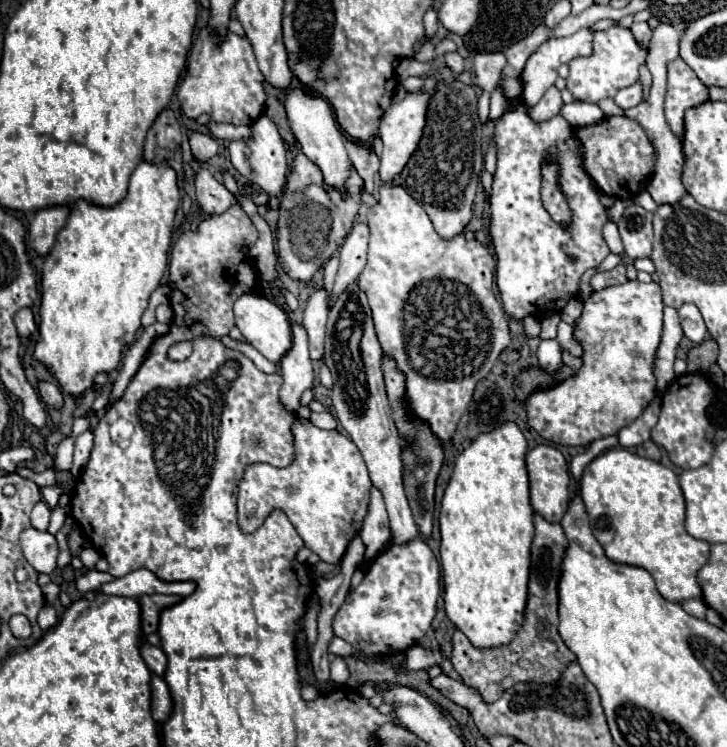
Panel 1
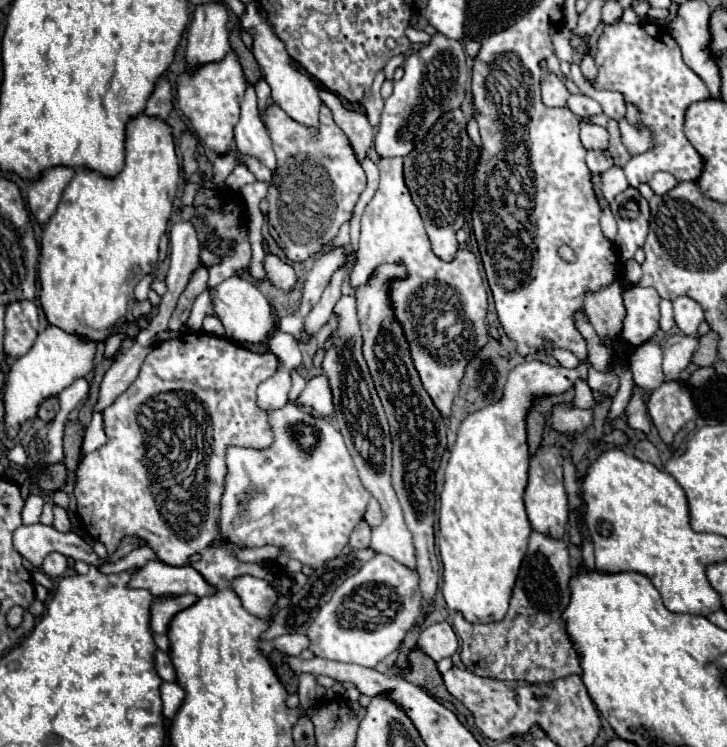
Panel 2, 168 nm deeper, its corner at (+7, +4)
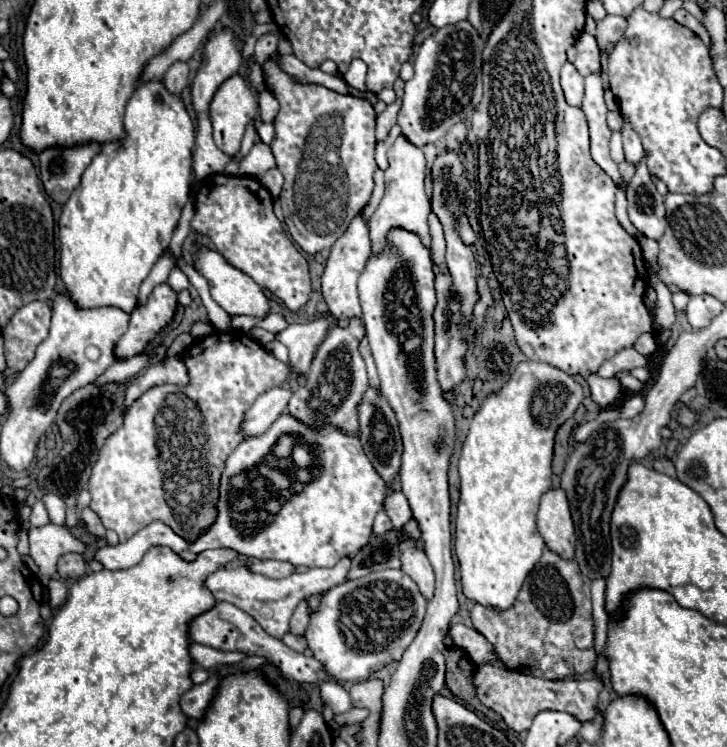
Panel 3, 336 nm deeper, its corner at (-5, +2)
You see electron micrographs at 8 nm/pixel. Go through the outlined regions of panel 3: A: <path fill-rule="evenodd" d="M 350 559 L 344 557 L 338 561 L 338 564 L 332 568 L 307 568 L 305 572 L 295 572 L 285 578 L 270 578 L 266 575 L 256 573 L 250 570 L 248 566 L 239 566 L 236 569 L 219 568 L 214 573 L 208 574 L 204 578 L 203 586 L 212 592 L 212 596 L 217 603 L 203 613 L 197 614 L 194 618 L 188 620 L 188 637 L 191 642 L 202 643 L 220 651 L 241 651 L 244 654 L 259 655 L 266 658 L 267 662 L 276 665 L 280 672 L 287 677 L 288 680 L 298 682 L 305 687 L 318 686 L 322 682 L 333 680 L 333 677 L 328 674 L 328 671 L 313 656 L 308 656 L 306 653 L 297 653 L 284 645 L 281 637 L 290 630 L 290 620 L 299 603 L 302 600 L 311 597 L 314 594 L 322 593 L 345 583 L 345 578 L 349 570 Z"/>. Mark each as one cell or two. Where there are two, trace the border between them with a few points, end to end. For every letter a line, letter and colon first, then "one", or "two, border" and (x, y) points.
A: two, border (217, 602), (224, 600), (235, 604), (266, 632), (280, 639)

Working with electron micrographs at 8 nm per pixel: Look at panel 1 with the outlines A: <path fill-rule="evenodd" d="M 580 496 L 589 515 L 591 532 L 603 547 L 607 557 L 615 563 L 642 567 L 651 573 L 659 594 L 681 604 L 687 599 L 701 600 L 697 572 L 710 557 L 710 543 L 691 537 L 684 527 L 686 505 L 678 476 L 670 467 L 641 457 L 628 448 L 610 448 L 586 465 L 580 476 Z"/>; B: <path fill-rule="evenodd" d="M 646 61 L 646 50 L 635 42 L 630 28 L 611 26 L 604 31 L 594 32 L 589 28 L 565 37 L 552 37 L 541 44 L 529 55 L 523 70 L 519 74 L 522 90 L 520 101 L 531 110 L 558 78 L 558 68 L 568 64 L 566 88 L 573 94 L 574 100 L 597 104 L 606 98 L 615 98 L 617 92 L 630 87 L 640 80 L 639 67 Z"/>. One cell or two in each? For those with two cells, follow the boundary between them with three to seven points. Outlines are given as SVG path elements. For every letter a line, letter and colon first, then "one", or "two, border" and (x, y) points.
A: one
B: two, border (594, 32), (591, 40), (591, 51), (585, 55), (577, 55), (567, 63)

